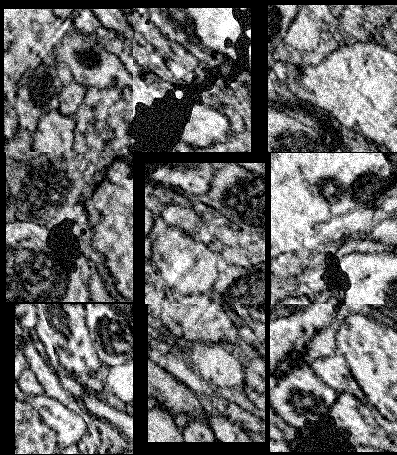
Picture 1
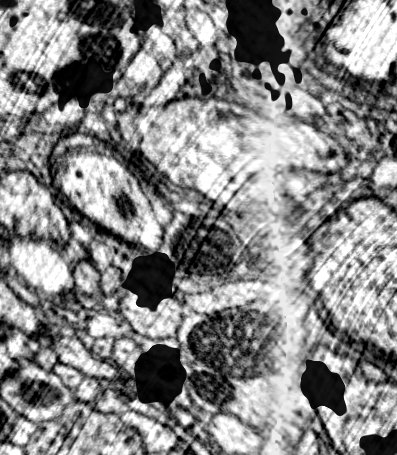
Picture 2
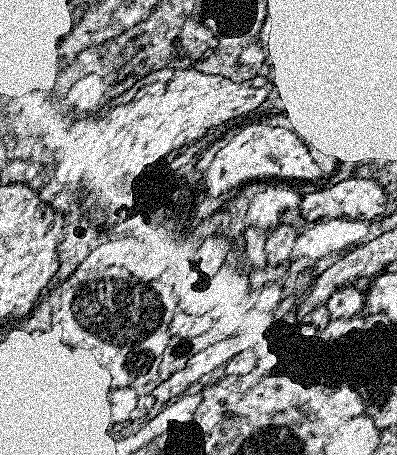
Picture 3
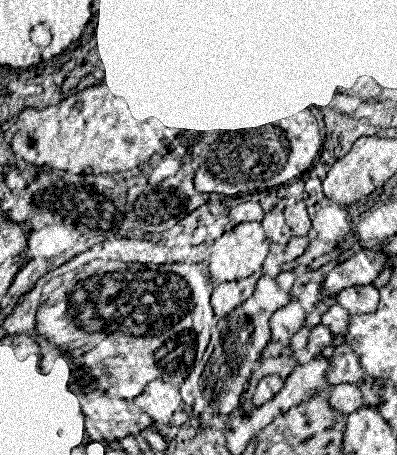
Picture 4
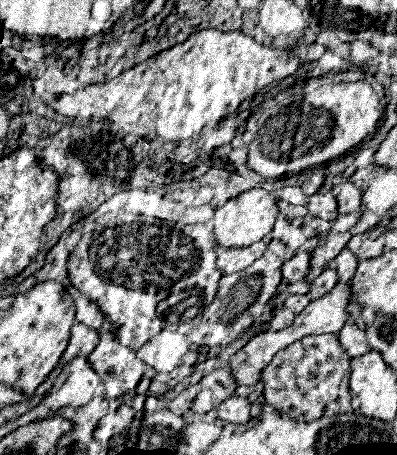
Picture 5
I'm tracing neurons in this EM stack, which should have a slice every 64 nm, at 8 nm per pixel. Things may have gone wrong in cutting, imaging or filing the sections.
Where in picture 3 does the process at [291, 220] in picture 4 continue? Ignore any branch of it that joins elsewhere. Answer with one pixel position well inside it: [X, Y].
[278, 248]

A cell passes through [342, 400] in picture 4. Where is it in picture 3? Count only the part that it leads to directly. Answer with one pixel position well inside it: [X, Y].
[346, 403]

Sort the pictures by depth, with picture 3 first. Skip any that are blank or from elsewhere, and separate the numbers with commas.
3, 2, 1, 5, 4

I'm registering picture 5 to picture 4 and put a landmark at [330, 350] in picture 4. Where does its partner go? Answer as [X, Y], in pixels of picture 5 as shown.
[336, 293]

